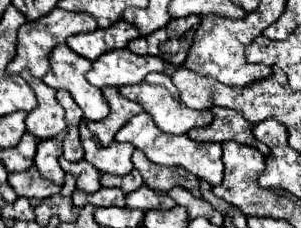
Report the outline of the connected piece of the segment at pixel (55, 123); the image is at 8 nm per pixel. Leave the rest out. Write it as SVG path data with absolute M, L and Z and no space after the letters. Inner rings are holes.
M21 71L19 73L27 85L35 91L39 105L27 115L25 125L27 125L27 133L35 135L39 141L45 139L53 139L57 133L61 133L65 129L65 119L63 119L63 107L57 103L55 99L55 89L45 85L41 79L33 77L29 71Z

